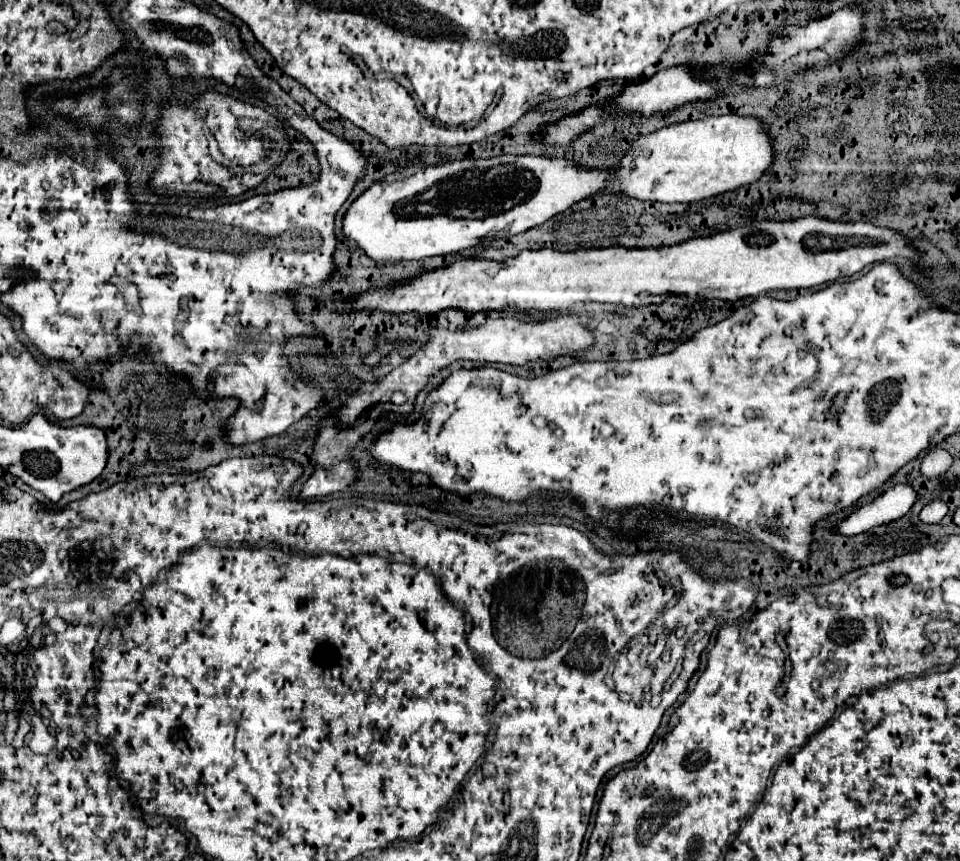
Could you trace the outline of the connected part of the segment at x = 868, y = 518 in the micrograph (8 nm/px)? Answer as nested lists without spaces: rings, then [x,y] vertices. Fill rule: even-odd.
[[[904,483],[892,485],[878,497],[868,499],[864,505],[854,509],[844,521],[836,523],[832,531],[844,537],[854,537],[872,527],[898,521],[912,509],[916,499],[918,499],[918,493],[910,485],[904,485]]]

